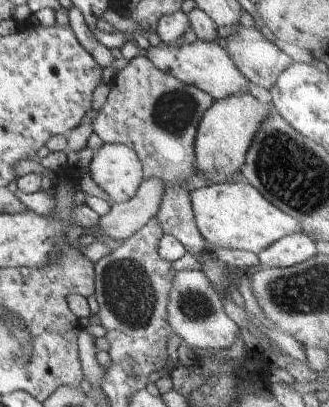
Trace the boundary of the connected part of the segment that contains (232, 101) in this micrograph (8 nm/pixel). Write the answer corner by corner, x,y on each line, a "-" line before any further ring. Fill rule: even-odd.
247,91
215,100
204,112
197,127
194,169
202,172
213,183
232,181
232,175
241,170
245,163
256,132
271,113
267,103
260,102

